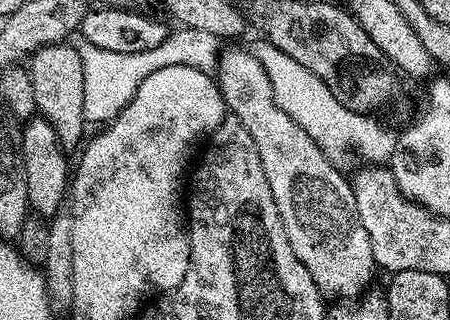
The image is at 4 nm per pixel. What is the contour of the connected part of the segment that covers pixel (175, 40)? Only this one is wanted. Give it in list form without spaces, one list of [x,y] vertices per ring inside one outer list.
[[[186,28],[174,29],[159,48],[150,48],[147,52],[103,52],[103,48],[95,48],[95,44],[84,40],[78,41],[76,47],[79,60],[83,60],[85,121],[100,124],[112,122],[123,108],[127,108],[127,104],[131,104],[135,92],[139,92],[139,84],[143,84],[151,72],[159,72],[159,68],[190,66],[212,75],[219,61],[219,39],[210,32]]]

